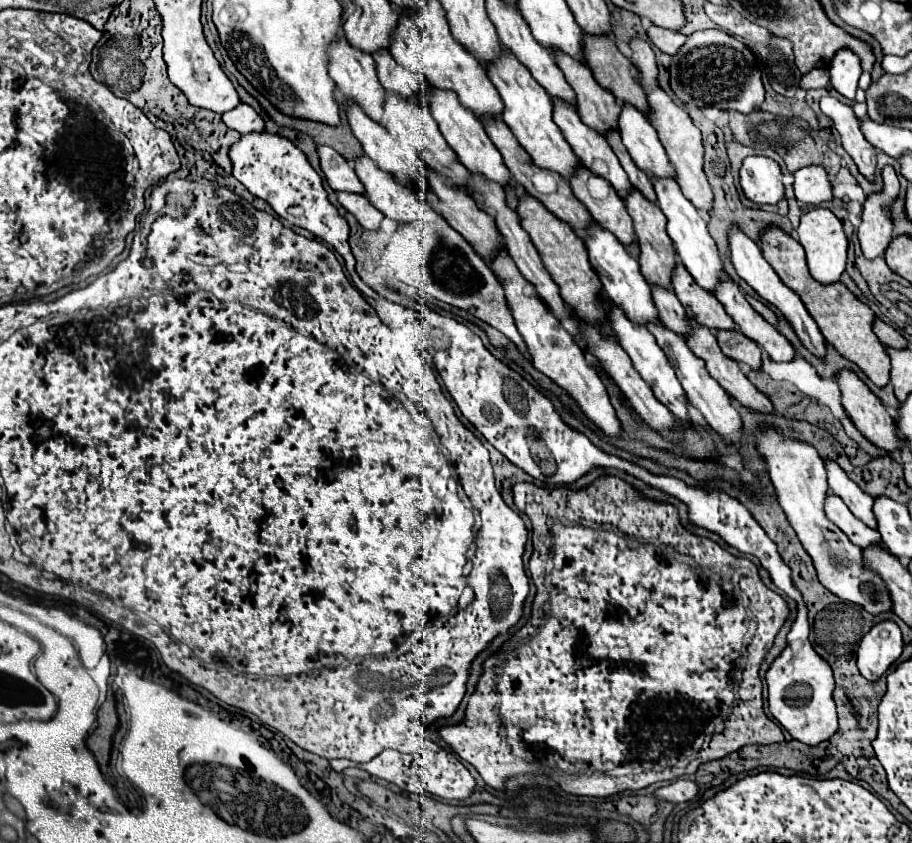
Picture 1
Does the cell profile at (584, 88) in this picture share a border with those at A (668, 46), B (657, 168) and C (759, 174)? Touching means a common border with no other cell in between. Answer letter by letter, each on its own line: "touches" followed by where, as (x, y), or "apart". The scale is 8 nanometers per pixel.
A: apart
B: touches (618, 114)
C: apart

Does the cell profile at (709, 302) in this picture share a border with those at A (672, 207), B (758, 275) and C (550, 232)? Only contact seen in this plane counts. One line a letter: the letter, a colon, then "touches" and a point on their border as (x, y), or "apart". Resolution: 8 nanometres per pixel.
A: touches (692, 276)
B: apart
C: apart

